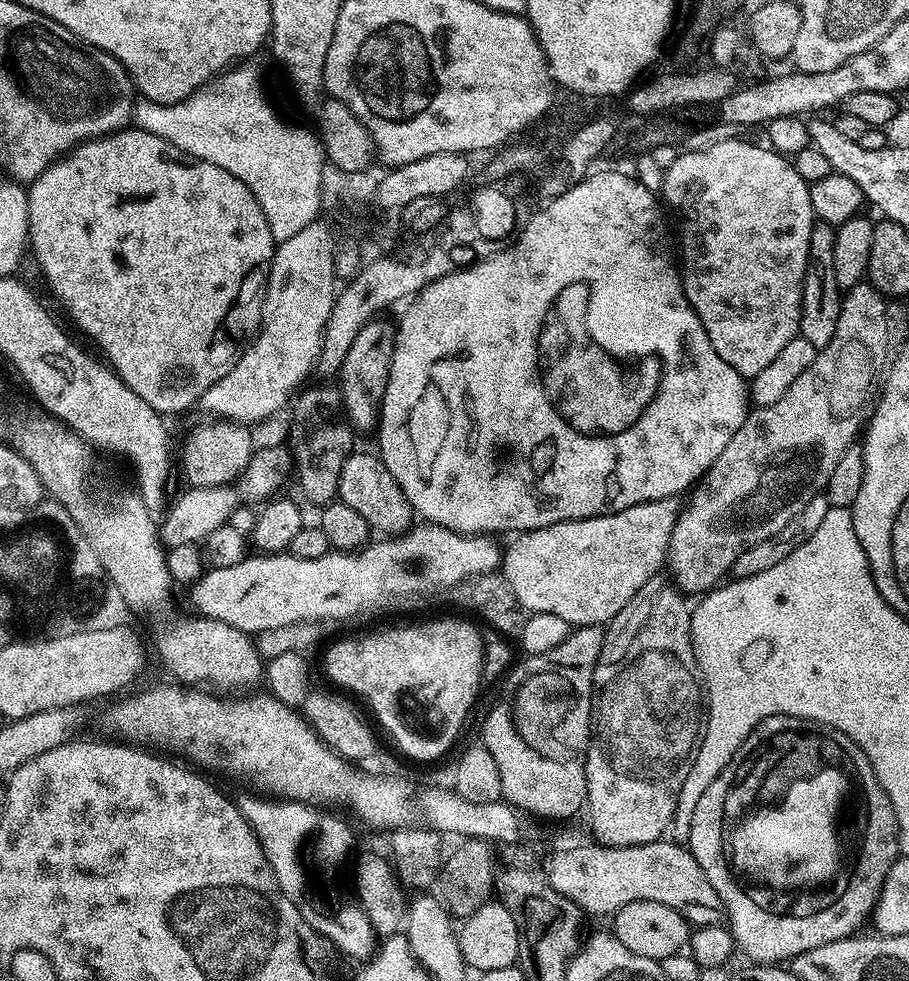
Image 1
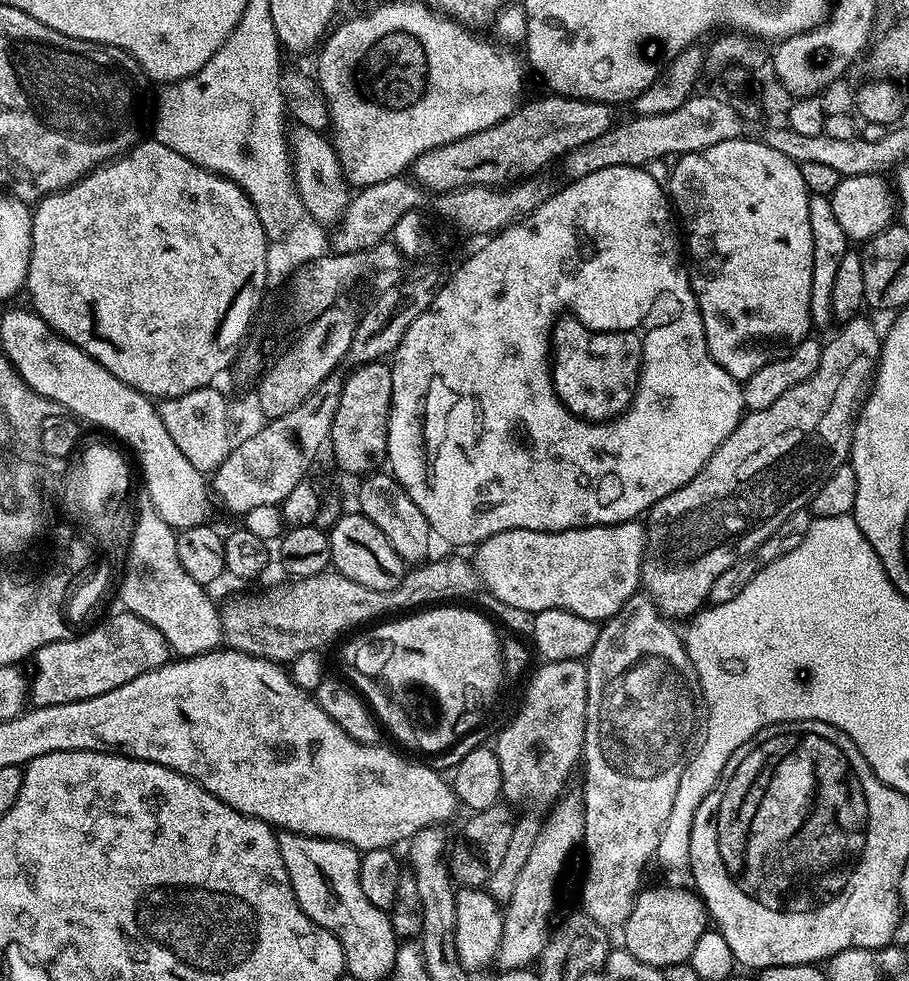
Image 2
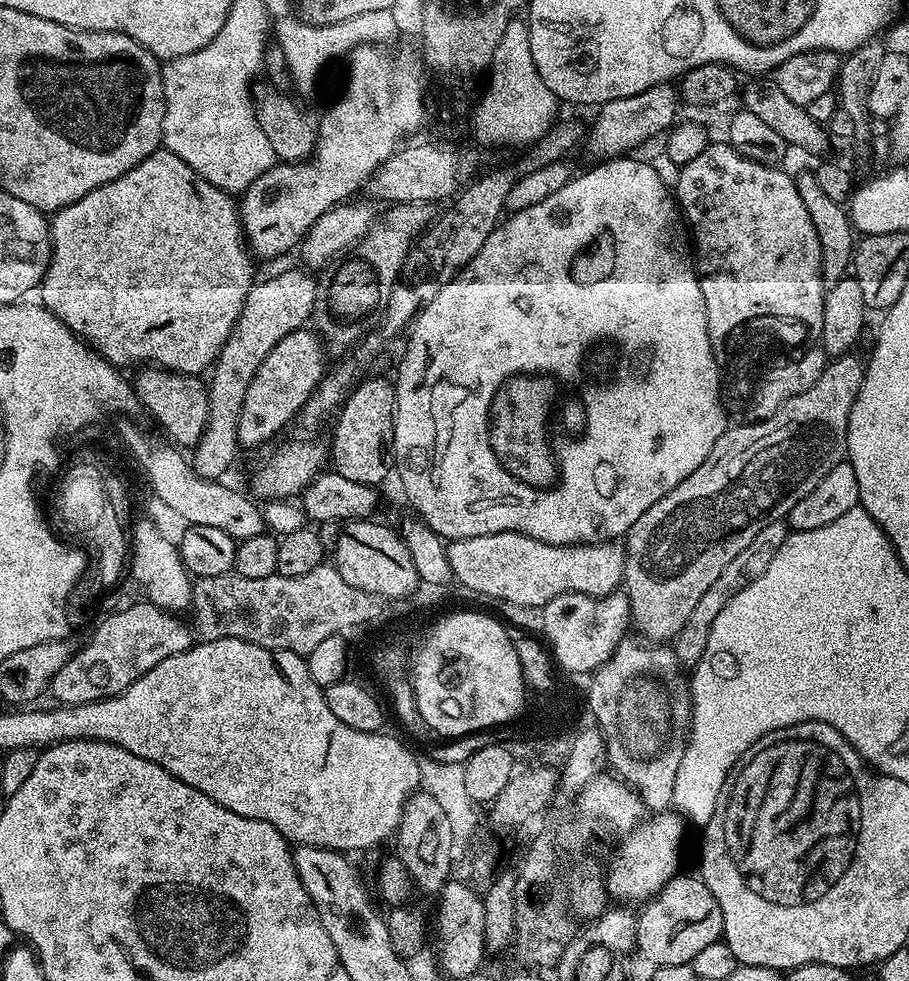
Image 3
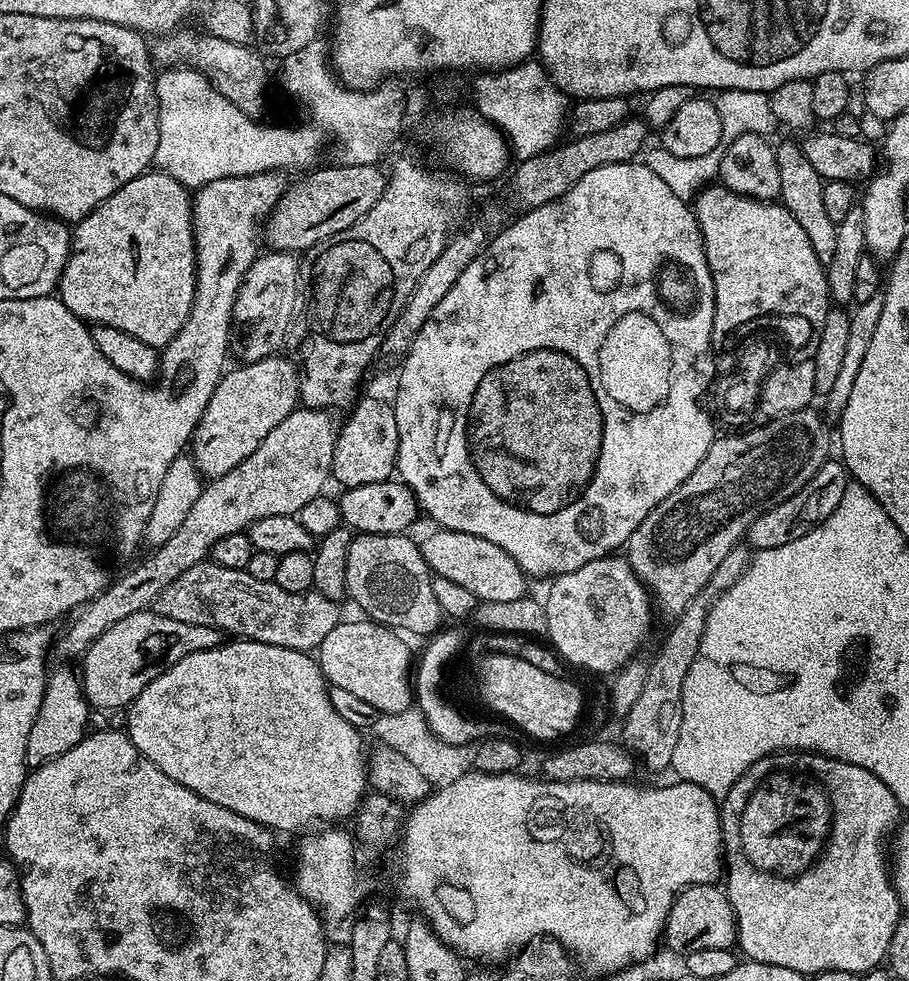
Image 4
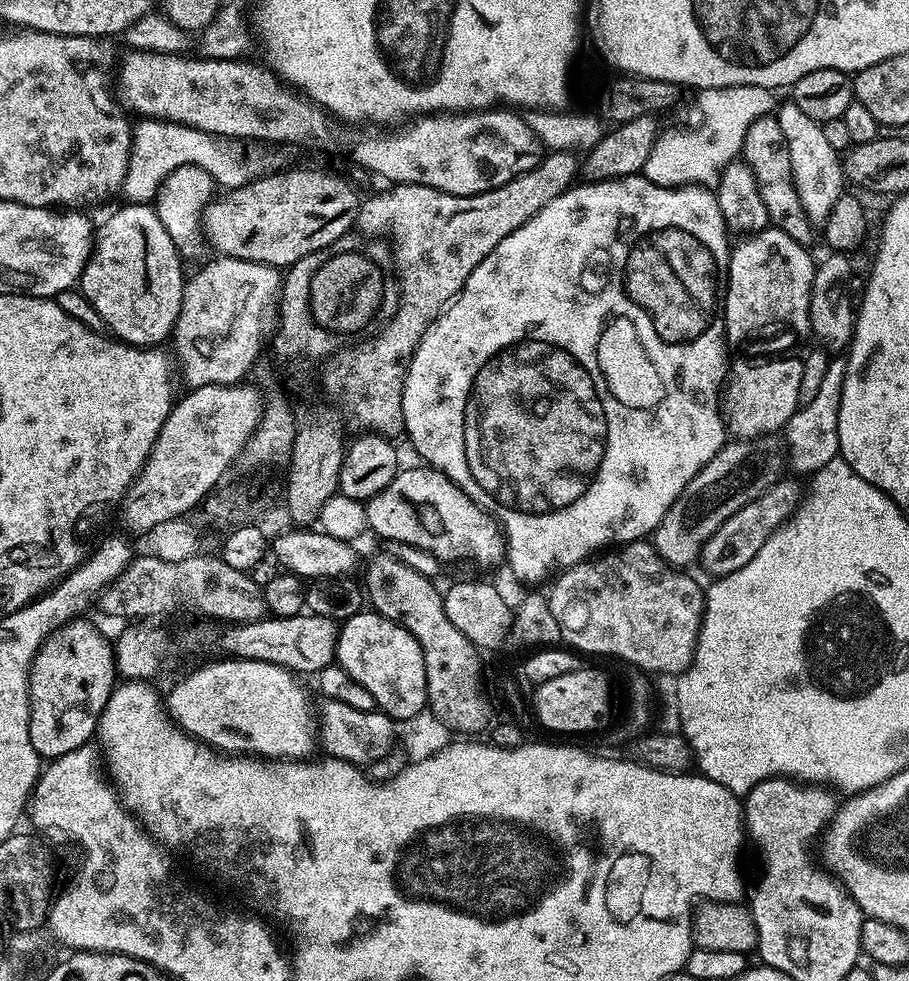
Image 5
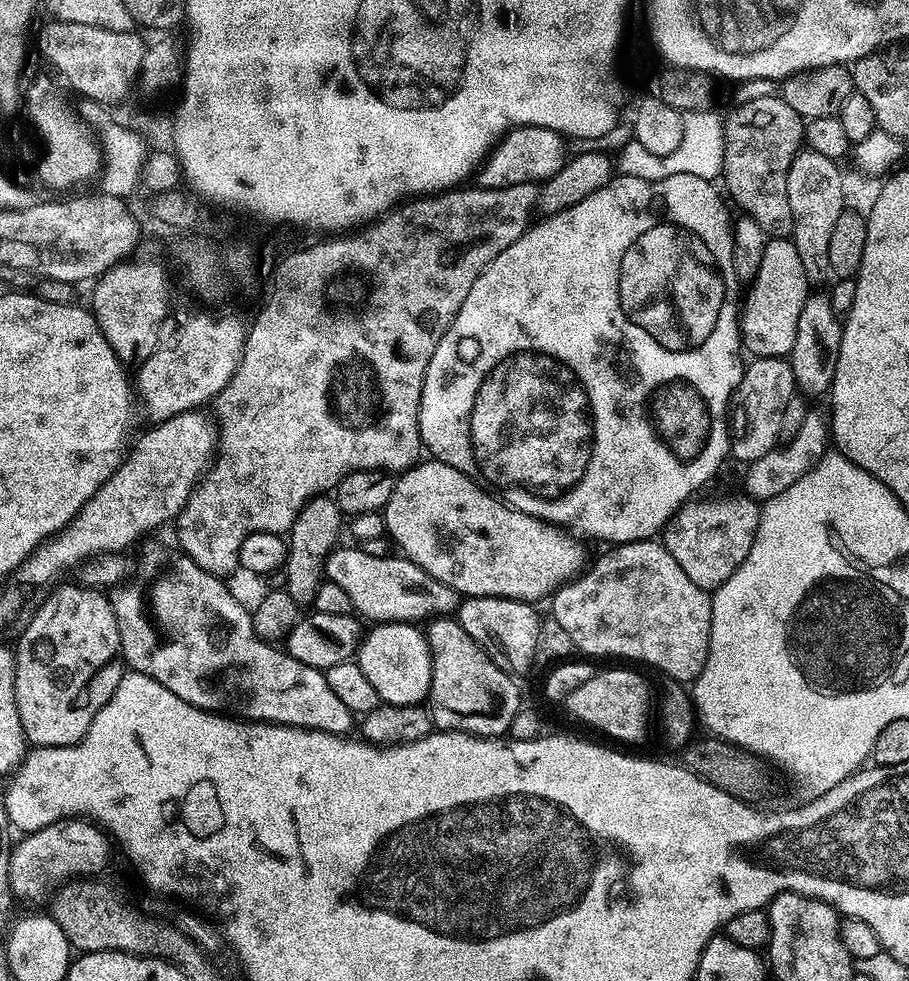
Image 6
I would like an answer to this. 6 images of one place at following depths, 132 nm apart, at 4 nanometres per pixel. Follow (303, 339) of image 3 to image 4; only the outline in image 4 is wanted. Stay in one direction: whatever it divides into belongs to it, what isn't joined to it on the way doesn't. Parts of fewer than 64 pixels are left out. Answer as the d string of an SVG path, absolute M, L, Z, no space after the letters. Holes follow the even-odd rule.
M277 354L267 356L258 362L241 363L241 368L225 371L214 394L210 394L210 402L202 414L202 418L196 427L196 433L193 434L190 441L190 452L196 462L196 468L201 477L215 478L234 470L238 462L250 458L254 450L258 450L258 442L286 418L293 408L298 404L298 385L296 383L297 365L291 359L283 360L283 355Z

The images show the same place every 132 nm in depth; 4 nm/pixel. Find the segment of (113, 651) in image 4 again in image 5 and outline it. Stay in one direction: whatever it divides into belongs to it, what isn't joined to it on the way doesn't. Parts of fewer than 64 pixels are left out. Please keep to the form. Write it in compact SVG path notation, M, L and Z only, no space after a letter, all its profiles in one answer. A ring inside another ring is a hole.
M311 614L298 616L272 616L262 620L251 620L245 624L217 622L207 618L192 622L189 628L171 636L164 628L152 626L128 626L114 640L116 671L125 681L152 682L159 672L164 672L180 652L189 652L200 658L231 658L234 660L257 660L270 662L291 672L319 674L336 656L337 621Z

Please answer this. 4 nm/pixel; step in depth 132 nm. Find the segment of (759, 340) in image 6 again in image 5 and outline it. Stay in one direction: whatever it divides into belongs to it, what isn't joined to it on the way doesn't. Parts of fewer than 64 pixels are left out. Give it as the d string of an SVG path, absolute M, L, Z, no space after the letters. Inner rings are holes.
M766 227L731 245L728 253L726 287L722 292L722 315L727 343L740 344L759 332L789 328L806 338L812 336L810 290L816 264L809 249L794 242L780 228Z

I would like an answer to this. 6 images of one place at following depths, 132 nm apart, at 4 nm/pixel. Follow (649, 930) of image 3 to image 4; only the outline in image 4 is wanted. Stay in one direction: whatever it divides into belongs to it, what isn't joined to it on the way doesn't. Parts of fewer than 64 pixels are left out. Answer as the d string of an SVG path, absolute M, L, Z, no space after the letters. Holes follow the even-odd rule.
M689 884L672 903L670 914L664 923L663 943L680 958L694 950L722 950L737 943L736 915L728 893L716 884Z

